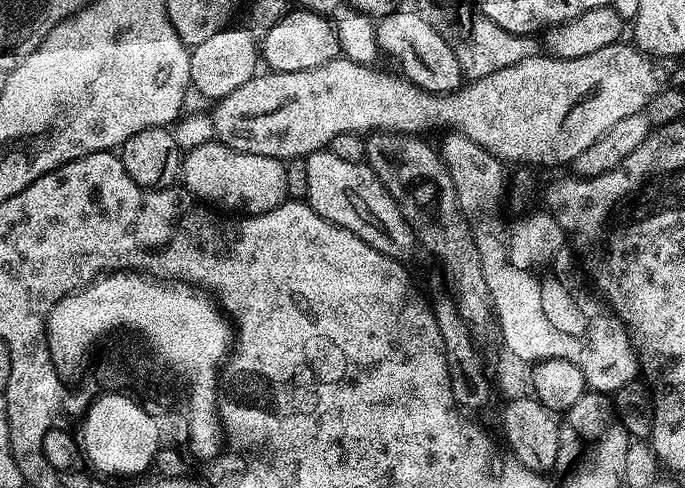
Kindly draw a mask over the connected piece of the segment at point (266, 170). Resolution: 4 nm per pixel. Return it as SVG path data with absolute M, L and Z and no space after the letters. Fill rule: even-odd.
M219 142L187 149L182 156L179 179L197 200L228 214L266 214L289 199L285 161L239 152Z

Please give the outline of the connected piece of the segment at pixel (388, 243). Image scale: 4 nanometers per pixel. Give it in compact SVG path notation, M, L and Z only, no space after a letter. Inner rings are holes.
M327 150L312 152L306 158L306 190L306 202L318 215L350 230L362 238L362 242L374 246L374 250L401 262L407 261L412 251L417 251L416 235L408 219L367 163L342 162L342 158L334 158Z

